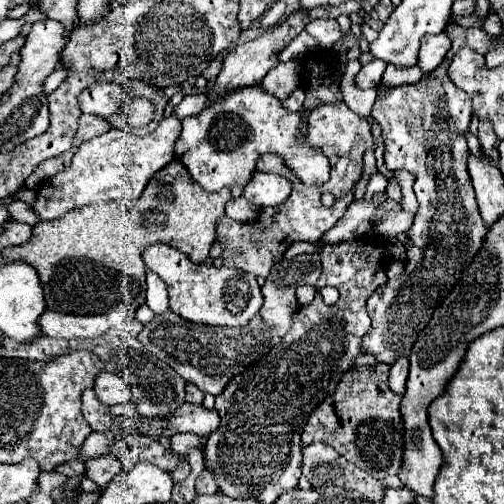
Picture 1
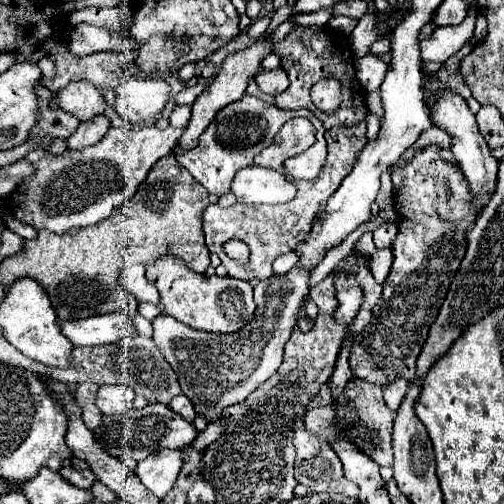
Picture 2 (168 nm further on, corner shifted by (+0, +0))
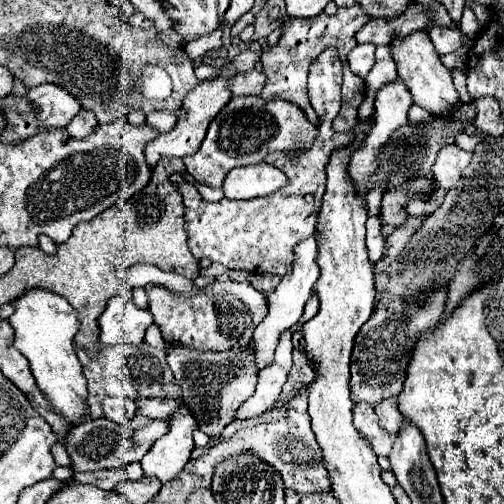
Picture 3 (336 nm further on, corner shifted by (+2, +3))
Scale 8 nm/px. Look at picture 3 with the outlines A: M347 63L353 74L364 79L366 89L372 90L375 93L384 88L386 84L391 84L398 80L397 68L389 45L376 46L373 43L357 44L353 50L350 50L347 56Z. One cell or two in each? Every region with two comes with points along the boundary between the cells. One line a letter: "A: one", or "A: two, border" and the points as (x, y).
A: two, border (376, 46), (373, 54), (374, 63), (365, 78)

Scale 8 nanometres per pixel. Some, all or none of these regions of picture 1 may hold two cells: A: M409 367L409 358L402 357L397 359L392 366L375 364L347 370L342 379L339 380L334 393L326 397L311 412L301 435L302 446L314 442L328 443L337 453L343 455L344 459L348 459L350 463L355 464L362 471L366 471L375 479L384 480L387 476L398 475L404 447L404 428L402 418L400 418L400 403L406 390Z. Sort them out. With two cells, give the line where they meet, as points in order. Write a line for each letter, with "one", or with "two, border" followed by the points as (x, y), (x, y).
A: two, border (390, 366), (387, 385), (401, 396)

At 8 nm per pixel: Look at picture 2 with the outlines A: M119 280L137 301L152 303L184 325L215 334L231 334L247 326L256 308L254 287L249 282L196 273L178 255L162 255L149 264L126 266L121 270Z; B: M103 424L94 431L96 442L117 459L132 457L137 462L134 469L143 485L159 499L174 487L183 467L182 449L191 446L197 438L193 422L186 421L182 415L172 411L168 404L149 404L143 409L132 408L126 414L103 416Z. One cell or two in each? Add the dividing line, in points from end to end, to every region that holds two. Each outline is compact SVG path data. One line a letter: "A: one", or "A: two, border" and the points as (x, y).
A: two, border (146, 264), (145, 276), (158, 291), (161, 308)
B: two, border (181, 450), (178, 448), (161, 447), (138, 462)

